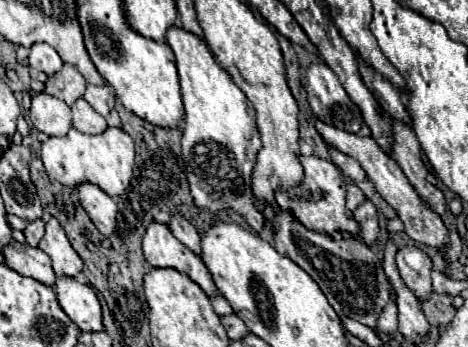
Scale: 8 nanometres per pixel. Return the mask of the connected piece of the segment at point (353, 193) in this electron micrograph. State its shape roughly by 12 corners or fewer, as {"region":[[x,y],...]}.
{"region":[[354,182],[346,184],[348,208],[354,210],[360,202],[366,200]]}

